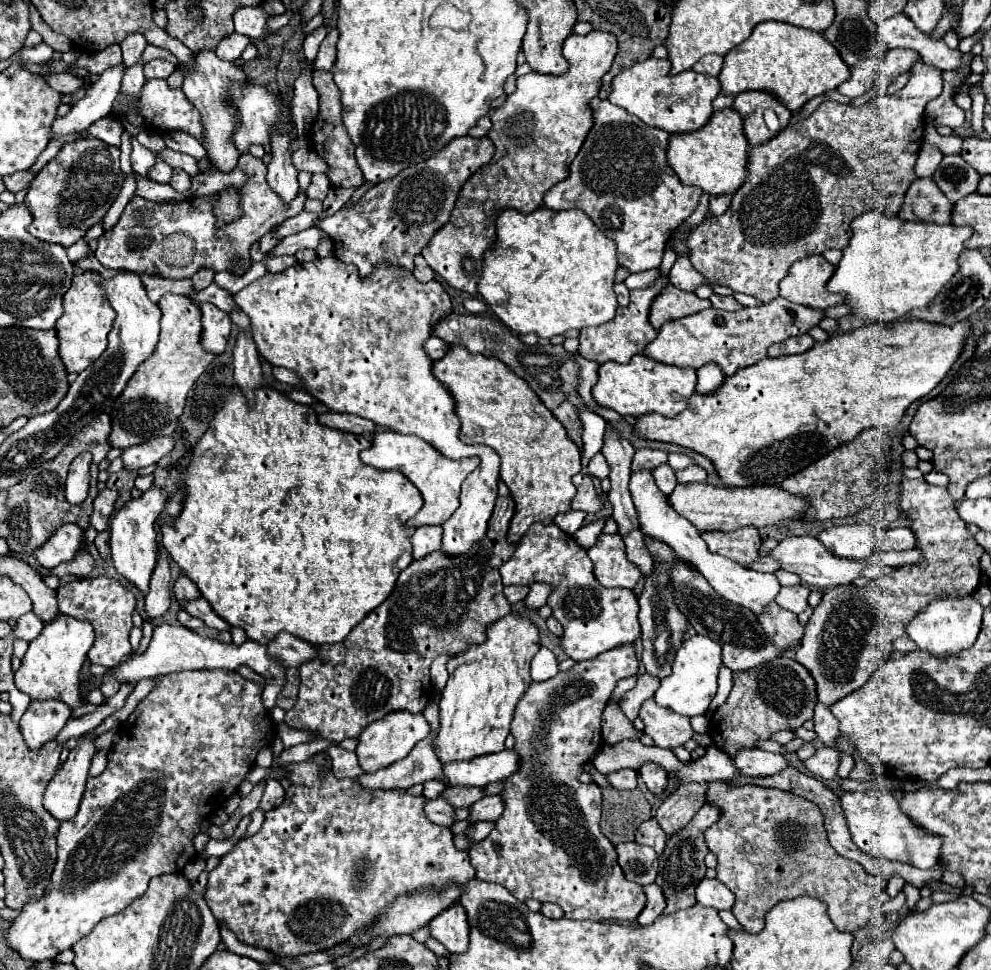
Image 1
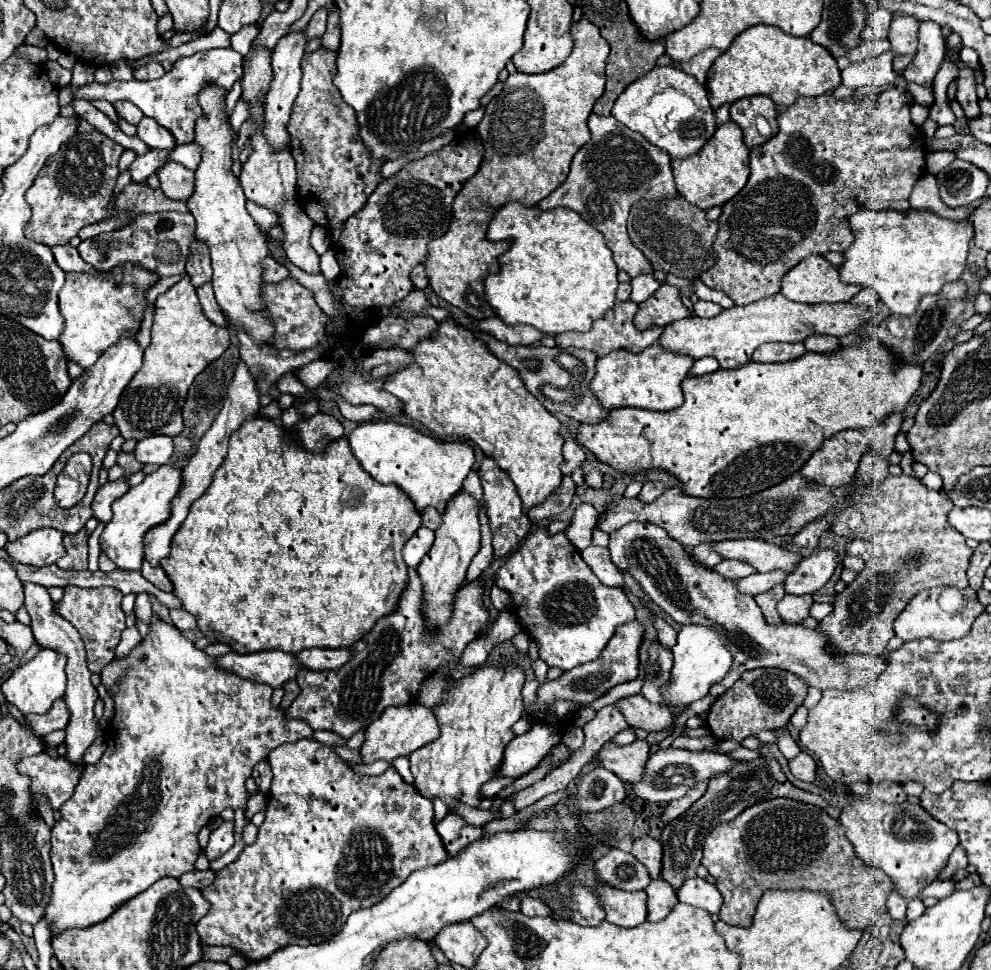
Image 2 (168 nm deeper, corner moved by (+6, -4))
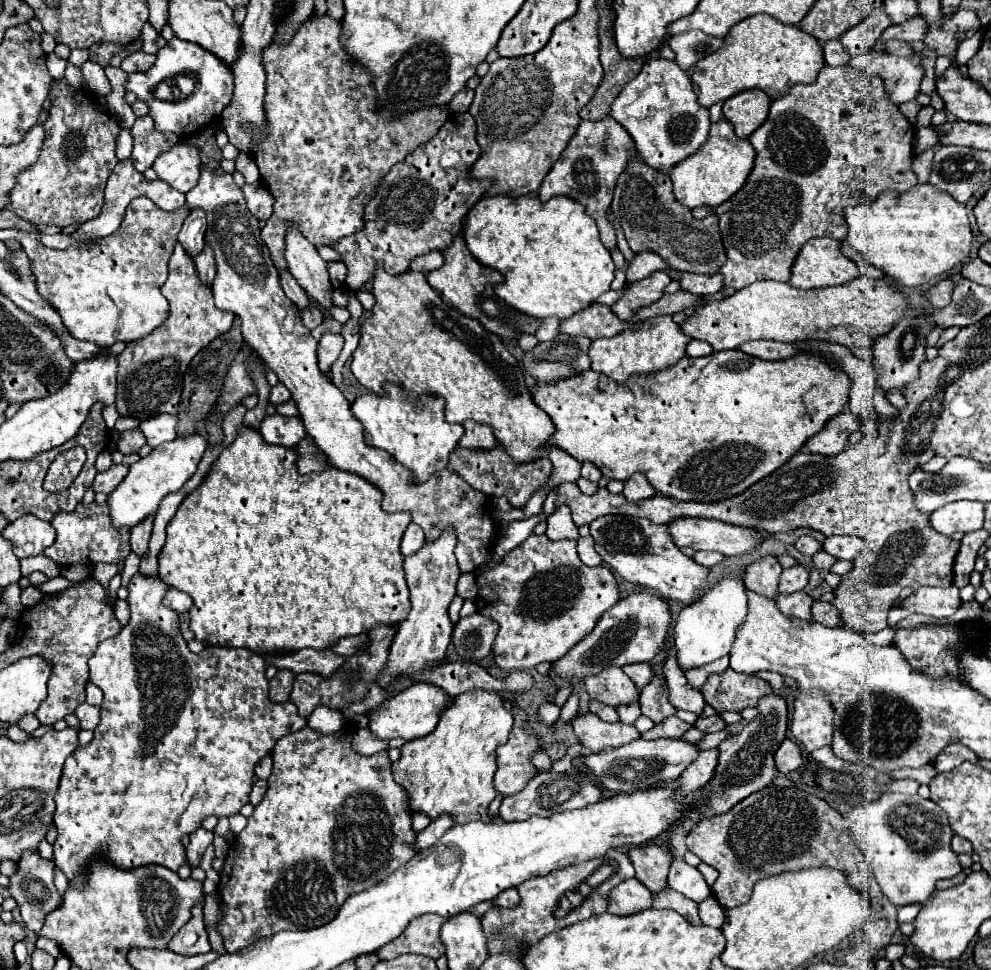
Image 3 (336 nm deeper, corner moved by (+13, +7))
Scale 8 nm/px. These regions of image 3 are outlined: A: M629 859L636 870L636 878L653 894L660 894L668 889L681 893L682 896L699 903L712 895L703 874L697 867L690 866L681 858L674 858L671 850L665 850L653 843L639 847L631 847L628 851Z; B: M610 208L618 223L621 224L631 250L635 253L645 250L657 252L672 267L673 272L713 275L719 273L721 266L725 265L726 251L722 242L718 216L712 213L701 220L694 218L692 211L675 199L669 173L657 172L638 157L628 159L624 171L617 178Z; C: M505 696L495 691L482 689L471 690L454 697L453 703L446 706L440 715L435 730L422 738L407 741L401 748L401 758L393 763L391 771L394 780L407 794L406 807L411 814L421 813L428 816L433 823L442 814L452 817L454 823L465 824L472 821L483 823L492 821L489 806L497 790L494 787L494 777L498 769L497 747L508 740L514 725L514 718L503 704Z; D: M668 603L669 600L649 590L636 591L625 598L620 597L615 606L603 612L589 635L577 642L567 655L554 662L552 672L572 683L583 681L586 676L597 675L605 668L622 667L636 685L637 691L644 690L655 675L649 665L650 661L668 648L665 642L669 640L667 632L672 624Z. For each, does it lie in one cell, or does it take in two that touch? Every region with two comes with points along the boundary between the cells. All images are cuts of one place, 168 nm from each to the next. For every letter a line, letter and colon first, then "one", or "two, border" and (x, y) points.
A: two, border (674, 858), (667, 871), (667, 883), (670, 888)
B: one
C: one
D: two, border (649, 662), (629, 663), (622, 667)

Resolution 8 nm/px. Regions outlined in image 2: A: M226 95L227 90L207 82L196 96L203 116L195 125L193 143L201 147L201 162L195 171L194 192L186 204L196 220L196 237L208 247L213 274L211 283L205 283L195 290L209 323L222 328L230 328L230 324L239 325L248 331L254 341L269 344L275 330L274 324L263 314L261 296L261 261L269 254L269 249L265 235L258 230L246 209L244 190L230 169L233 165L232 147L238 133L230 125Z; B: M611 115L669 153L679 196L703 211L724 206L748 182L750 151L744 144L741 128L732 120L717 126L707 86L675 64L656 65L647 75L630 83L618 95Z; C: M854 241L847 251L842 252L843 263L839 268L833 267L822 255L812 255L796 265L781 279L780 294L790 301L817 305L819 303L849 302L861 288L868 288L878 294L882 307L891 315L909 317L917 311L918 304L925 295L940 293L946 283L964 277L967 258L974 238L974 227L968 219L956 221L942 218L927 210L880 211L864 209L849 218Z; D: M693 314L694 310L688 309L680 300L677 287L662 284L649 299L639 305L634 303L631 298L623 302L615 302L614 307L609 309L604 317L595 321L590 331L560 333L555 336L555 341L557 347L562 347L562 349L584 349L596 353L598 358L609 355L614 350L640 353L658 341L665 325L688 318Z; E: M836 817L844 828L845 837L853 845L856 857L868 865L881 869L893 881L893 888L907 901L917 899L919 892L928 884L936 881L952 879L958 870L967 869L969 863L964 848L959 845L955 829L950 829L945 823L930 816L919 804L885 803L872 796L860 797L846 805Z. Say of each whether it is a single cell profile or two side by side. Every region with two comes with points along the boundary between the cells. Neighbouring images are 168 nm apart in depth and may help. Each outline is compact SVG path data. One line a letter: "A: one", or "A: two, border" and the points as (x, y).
A: two, border (211, 283), (217, 305), (230, 323)
B: two, border (717, 126), (696, 153), (682, 158), (671, 159)
C: two, border (839, 268), (839, 278), (844, 283), (857, 284), (861, 287)
D: two, border (638, 305), (633, 318), (633, 323), (638, 328), (662, 327)
E: two, border (958, 845), (951, 851), (936, 879)

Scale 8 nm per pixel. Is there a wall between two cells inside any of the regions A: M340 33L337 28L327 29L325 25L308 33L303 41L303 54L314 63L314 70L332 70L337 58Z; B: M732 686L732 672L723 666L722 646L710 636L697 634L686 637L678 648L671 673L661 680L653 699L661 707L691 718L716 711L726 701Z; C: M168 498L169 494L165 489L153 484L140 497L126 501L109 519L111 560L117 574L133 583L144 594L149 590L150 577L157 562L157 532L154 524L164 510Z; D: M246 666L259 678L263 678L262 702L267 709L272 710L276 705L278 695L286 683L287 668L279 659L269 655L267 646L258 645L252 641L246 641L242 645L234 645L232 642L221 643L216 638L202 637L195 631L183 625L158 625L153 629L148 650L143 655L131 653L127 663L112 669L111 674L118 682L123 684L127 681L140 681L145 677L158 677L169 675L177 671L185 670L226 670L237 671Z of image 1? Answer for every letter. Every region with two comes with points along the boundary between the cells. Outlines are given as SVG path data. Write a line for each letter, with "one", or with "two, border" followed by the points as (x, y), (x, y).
A: two, border (328, 29), (318, 45), (313, 62)
B: two, border (723, 666), (718, 672), (716, 691), (709, 702), (709, 710)
C: one
D: one

